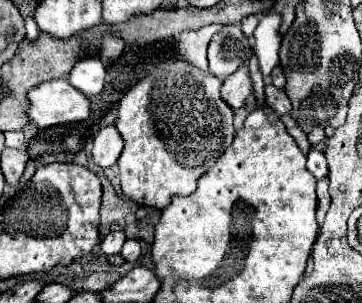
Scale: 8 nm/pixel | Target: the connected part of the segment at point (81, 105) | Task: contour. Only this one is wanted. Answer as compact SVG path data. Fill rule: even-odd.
M66 79L40 83L28 93L28 117L40 127L80 123L90 117L90 101Z

